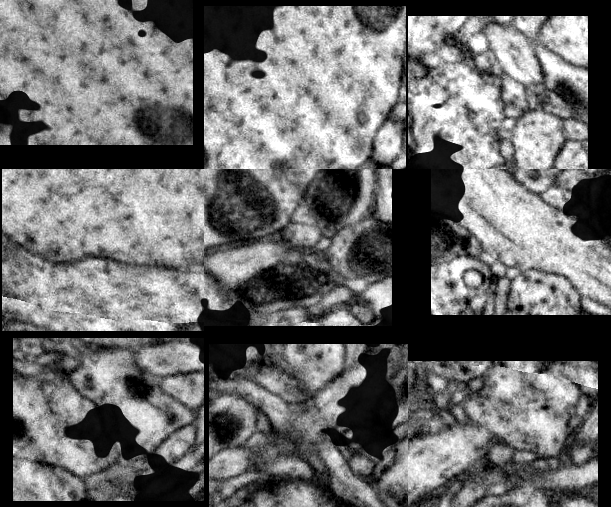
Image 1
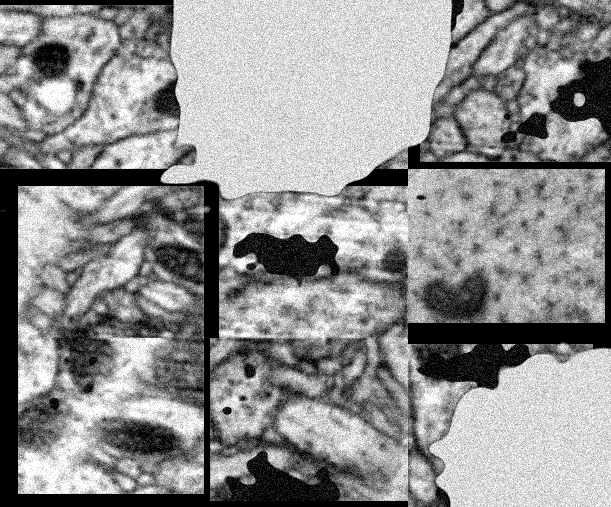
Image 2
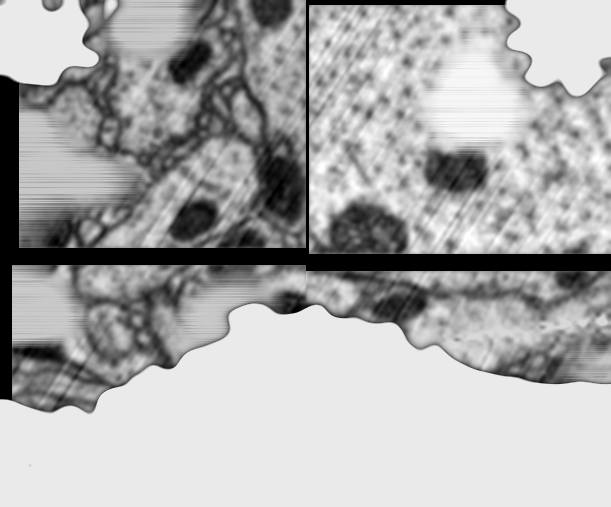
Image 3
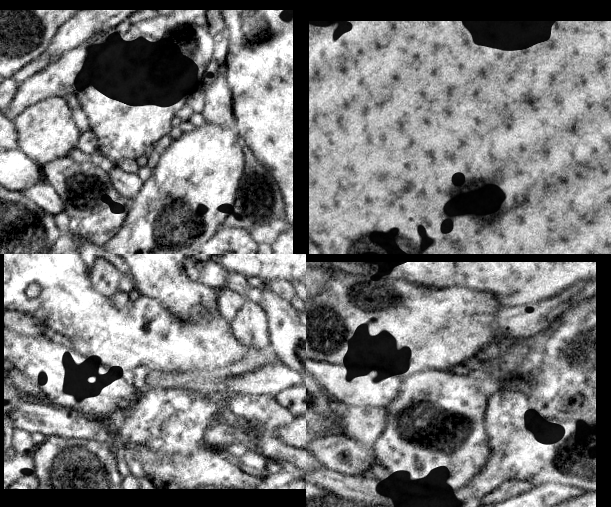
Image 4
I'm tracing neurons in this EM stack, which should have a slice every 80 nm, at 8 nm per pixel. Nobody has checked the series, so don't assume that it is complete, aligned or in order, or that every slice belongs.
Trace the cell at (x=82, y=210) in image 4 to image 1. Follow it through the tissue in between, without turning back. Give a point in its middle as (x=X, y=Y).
(x=535, y=177)

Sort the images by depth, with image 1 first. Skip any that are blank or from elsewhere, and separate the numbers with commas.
1, 2, 3, 4

